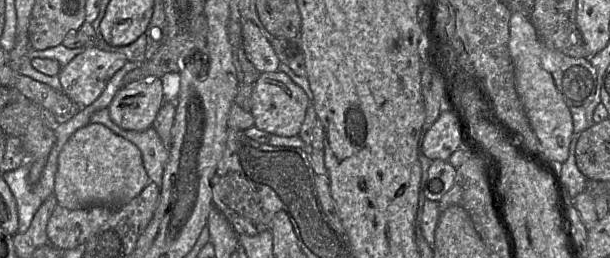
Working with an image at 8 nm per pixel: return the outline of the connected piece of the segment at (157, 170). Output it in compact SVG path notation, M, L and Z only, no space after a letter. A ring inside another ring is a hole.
M108 108L95 112L91 116L90 122L100 123L133 143L141 152L143 165L149 179L160 187L169 150L153 126L144 131L122 129L111 120Z

